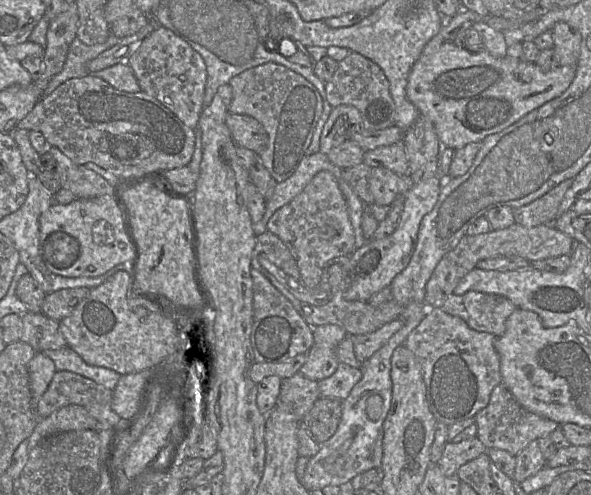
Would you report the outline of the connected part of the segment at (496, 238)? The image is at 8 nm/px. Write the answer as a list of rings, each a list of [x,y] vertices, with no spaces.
[[[513,223],[507,228],[491,229],[487,233],[466,234],[454,249],[442,257],[434,269],[426,284],[425,303],[428,306],[435,306],[444,302],[446,297],[453,293],[458,282],[468,272],[476,268],[477,263],[481,260],[498,256],[518,256],[529,262],[534,262],[541,259],[570,255],[575,243],[572,237],[556,229],[553,224],[525,227]]]

